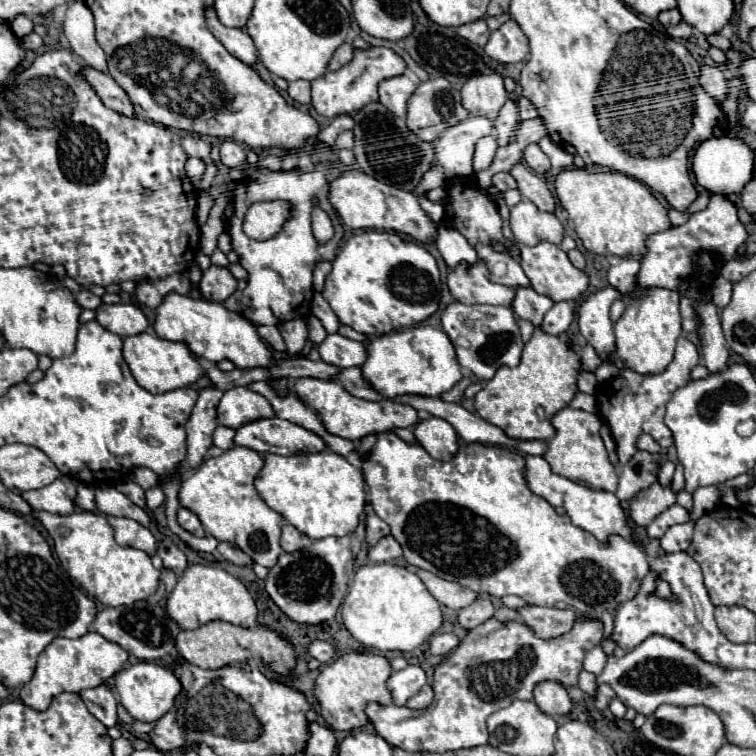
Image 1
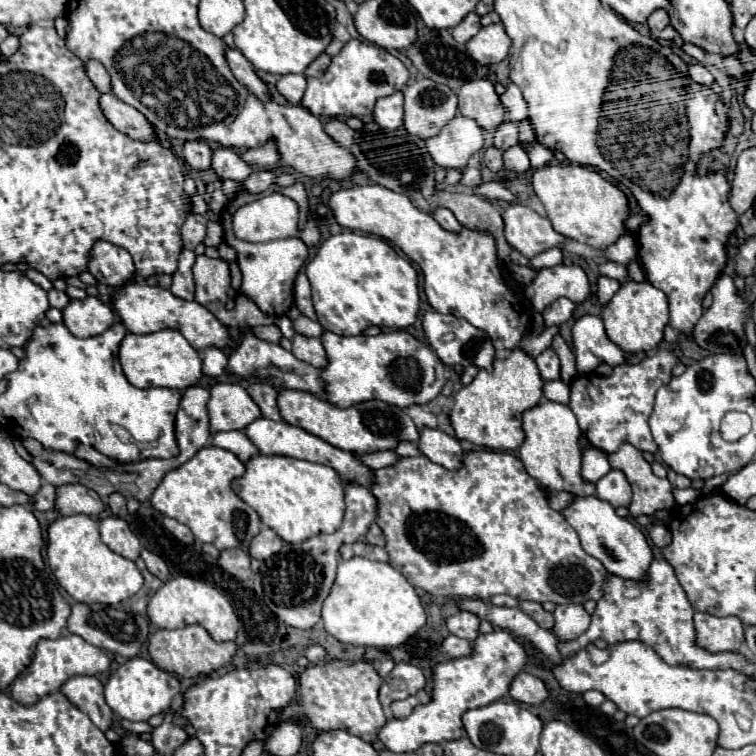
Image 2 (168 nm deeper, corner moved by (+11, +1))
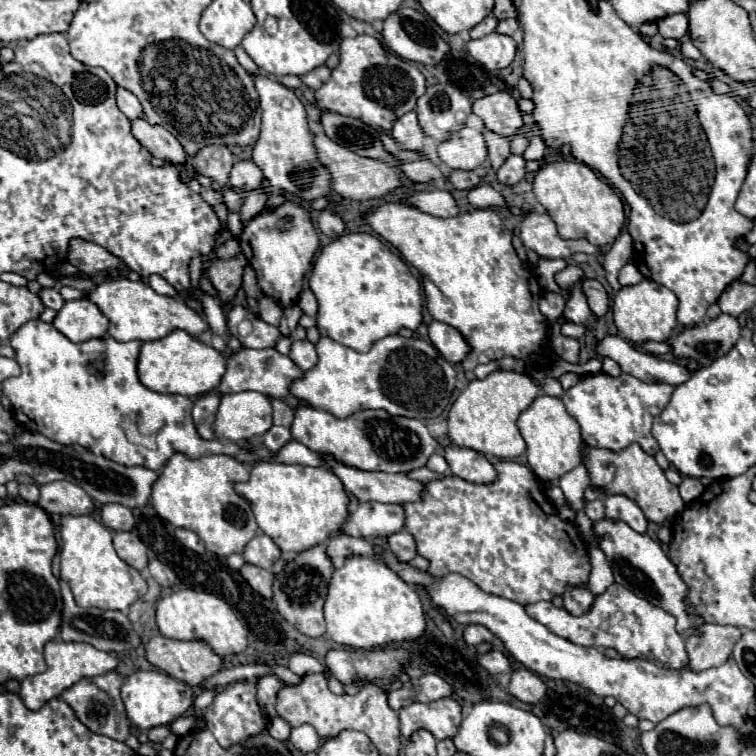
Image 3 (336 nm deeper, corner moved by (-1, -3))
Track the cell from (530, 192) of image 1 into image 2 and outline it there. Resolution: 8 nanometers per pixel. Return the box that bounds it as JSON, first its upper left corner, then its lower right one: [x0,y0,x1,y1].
[484,147,504,173]

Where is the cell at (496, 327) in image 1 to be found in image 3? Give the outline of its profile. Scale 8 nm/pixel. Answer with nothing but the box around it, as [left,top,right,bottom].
[428,321,470,363]

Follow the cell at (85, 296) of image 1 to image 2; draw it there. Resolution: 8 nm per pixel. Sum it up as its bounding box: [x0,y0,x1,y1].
[48,289,70,309]

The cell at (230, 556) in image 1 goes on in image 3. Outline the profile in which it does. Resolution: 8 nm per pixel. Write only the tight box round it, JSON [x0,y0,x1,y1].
[240,563,274,599]

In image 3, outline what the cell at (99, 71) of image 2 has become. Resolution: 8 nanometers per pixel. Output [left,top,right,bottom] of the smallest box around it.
[118,87,144,121]

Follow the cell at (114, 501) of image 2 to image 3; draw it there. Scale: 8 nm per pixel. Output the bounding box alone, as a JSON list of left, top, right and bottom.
[98,503,134,531]

